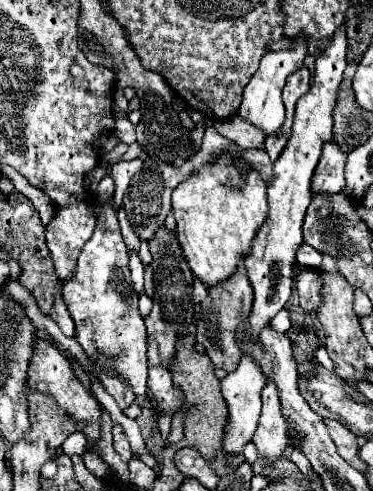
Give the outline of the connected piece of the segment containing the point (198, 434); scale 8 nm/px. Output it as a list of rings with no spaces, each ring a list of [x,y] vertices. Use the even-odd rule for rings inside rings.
[[[186,335],[182,337],[180,345],[176,347],[176,361],[172,365],[172,377],[174,381],[182,387],[184,395],[186,395],[186,405],[190,407],[186,419],[184,419],[184,439],[176,445],[176,447],[184,447],[184,445],[192,445],[194,449],[200,451],[202,459],[208,463],[210,469],[214,469],[216,475],[228,475],[232,471],[236,471],[245,461],[244,455],[238,453],[233,456],[233,463],[226,463],[226,457],[230,457],[228,453],[224,453],[224,425],[228,423],[228,405],[222,397],[220,391],[220,379],[214,375],[214,363],[210,361],[210,357],[200,355],[194,349],[194,337]]]

